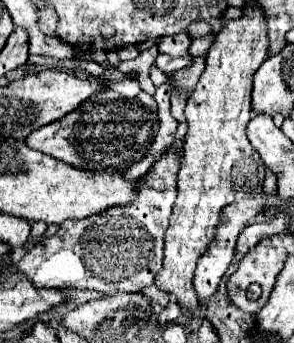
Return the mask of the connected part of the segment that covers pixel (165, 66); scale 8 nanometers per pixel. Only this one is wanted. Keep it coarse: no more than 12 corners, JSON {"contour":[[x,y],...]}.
{"contour":[[159,53],[155,67],[171,75],[191,65],[191,57]]}

